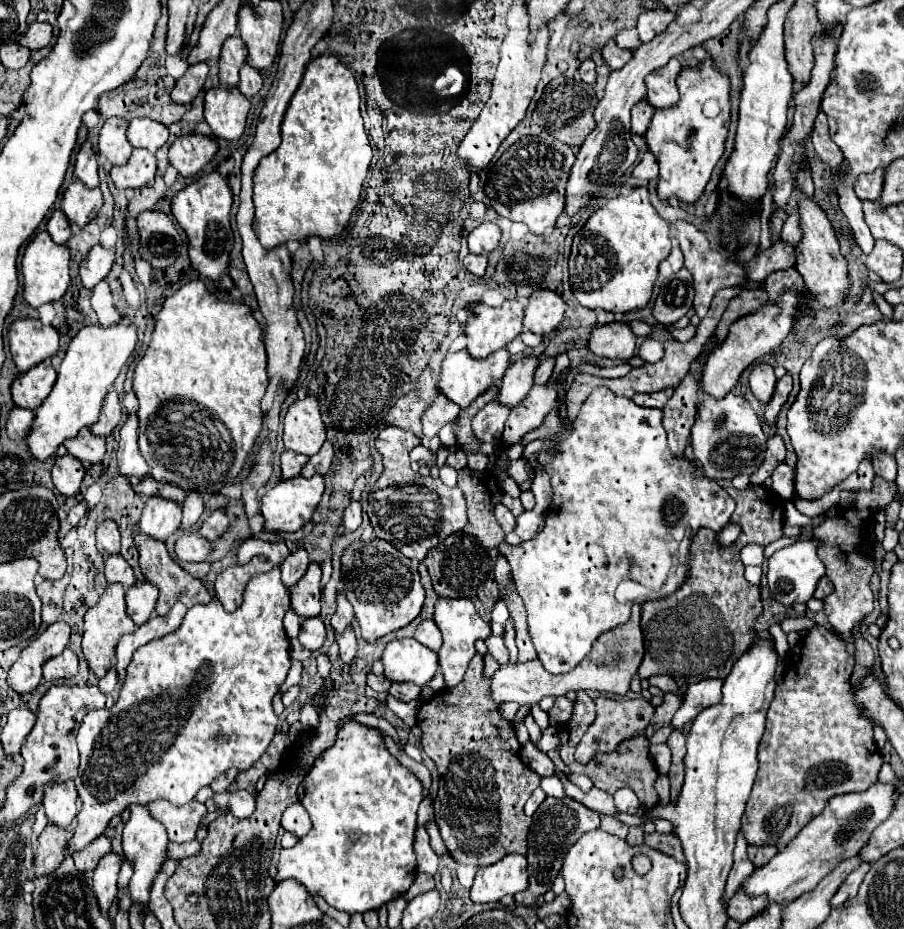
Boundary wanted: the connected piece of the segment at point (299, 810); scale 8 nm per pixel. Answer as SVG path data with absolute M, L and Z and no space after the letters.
M293 803L285 813L283 813L283 829L295 833L297 837L303 837L311 829L311 821L307 811L301 807L301 803Z

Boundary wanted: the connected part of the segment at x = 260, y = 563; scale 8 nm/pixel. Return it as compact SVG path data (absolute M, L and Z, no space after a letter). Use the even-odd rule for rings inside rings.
M261 555L253 557L247 565L227 567L215 579L215 597L221 601L221 605L227 611L235 611L241 605L243 591L245 591L245 585L249 583L251 575L267 573L271 569L273 569L273 563L269 559L263 559Z

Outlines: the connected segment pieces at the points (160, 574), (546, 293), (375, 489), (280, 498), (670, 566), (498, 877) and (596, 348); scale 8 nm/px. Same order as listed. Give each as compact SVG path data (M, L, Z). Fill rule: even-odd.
M139 529L133 531L133 539L135 539L135 545L139 549L139 567L145 575L145 579L149 579L157 589L159 589L159 599L157 599L157 605L155 605L155 613L157 615L167 615L169 609L179 601L183 603L185 607L193 607L195 603L211 603L211 595L207 591L207 587L195 579L191 573L187 573L185 569L181 569L177 565L175 559L169 557L163 541L157 541L157 539L151 539L151 535L143 535Z
M539 289L535 291L531 297L529 297L529 305L525 307L525 317L523 317L523 327L529 329L531 333L537 333L537 335L549 335L551 331L555 331L555 327L561 323L563 319L563 313L565 313L565 301L551 289Z
M385 427L377 435L375 449L383 459L383 473L369 487L367 515L379 539L387 539L409 559L423 561L429 549L467 523L467 505L457 487L447 487L441 479L431 475L417 477L411 471L409 453L417 445L421 445L421 439L401 427Z
M297 475L285 481L279 481L273 489L269 489L261 499L261 513L265 517L265 531L299 531L307 521L311 521L313 511L321 503L325 491L325 483L321 475L313 475L309 479Z
M597 387L587 399L585 403L581 405L581 411L577 415L577 419L571 423L571 427L563 425L563 431L557 433L557 435L549 435L543 439L547 445L545 449L559 449L557 455L551 459L551 463L547 465L547 473L551 477L551 489L553 489L553 501L547 509L547 517L545 517L545 527L543 531L531 539L531 541L523 541L519 545L509 545L509 543L501 543L499 545L499 551L501 555L505 555L505 559L509 561L511 565L511 571L513 571L513 579L517 583L517 591L519 595L523 597L523 603L525 603L525 609L527 609L527 623L529 623L529 635L533 639L533 645L537 649L537 655L543 663L543 667L549 671L549 673L565 673L565 671L571 671L573 667L577 667L585 655L591 651L591 645L593 641L609 631L609 629L615 629L619 623L625 623L627 621L627 613L629 613L629 603L619 603L615 599L615 589L621 581L625 579L633 579L637 583L641 583L645 589L649 589L649 597L665 597L673 591L679 589L679 585L683 583L685 575L687 575L687 553L689 553L689 545L691 545L691 539L693 539L693 533L699 531L701 527L707 527L707 529L719 529L717 523L723 523L721 521L721 515L731 515L735 511L735 501L729 497L729 493L719 487L715 481L707 481L707 479L697 479L695 477L695 465L683 455L683 457L677 457L669 451L667 447L667 431L663 429L661 425L661 409L649 409L649 407L639 407L635 405L631 399L623 399L623 397L617 397L613 391L609 391L607 387ZM679 521L683 523L685 527L685 535L681 539L675 537L675 529L679 525Z
M511 853L499 863L481 867L471 887L471 899L475 903L499 901L503 895L515 895L527 889L527 857Z
M611 321L591 329L587 347L603 359L631 359L635 351L635 335L627 321Z

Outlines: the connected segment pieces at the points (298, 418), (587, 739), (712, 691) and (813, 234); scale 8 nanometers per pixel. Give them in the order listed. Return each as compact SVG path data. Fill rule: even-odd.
M313 395L297 399L285 415L285 449L303 453L307 457L315 455L325 441L325 423L321 419L319 403Z
M597 697L594 700L596 706L596 719L583 735L576 747L575 759L586 764L595 757L596 753L613 751L621 741L631 739L635 735L645 735L645 729L655 713L655 707L645 699L609 699L609 697Z
M703 679L699 683L687 685L681 707L677 709L671 725L683 727L687 721L693 721L703 709L717 705L721 699L721 679Z
M801 197L797 201L799 225L803 231L801 241L795 247L795 269L801 273L805 287L813 293L815 301L823 307L835 307L845 301L845 293L849 291L849 277L847 277L847 261L839 253L839 241L835 237L835 229L827 219L821 205L813 199Z

